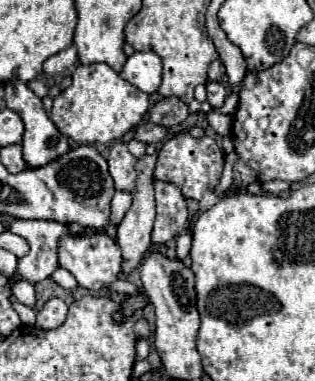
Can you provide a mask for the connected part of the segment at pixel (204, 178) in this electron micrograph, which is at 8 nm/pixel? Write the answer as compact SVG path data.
M181 131L175 137L171 137L169 141L165 141L161 151L157 153L157 165L155 165L153 177L159 181L179 185L181 191L185 193L185 197L199 201L206 192L214 191L219 185L223 165L225 165L223 149L221 149L221 145L215 143L213 137L203 135L197 139L197 137L191 137L187 131Z

